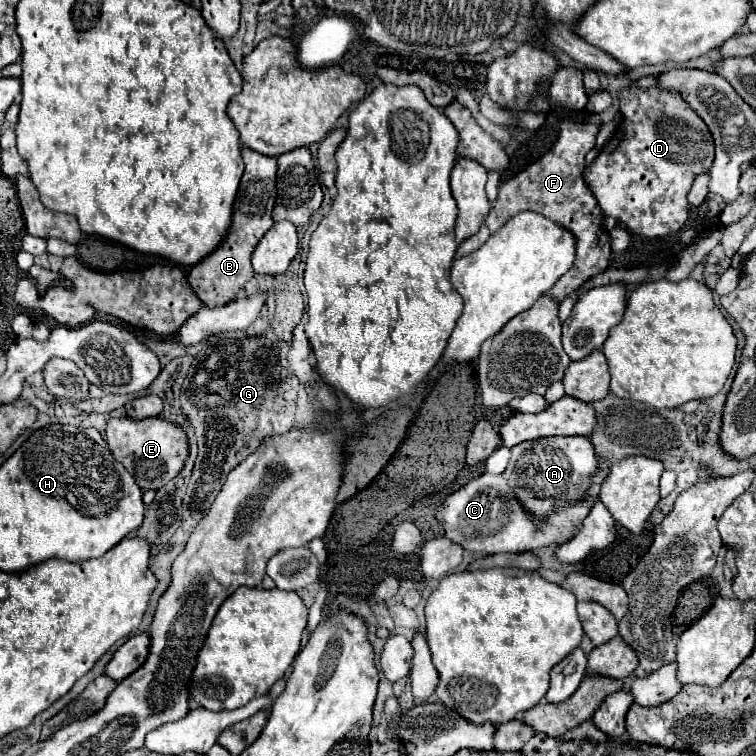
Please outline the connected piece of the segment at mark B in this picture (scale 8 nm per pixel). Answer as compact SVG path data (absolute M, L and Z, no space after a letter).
M242 146L242 158L244 158L246 170L242 174L240 188L234 200L232 224L226 232L226 238L214 252L210 252L206 258L202 258L198 264L194 264L188 270L190 286L198 292L198 298L206 306L228 304L240 294L240 288L244 288L244 284L254 276L254 270L250 266L250 256L258 240L272 226L270 214L276 200L276 158L262 156L260 152L254 152L246 146Z

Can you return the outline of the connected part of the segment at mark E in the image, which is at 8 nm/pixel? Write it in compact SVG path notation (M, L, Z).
M146 418L146 420L110 420L106 424L104 440L108 442L114 458L124 464L124 468L134 476L136 484L142 490L158 490L170 482L184 466L188 456L186 434L174 422L164 418Z

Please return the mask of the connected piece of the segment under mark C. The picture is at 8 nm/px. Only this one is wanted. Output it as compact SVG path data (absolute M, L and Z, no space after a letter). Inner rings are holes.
M600 464L598 472L594 474L590 492L582 502L572 504L570 508L564 508L562 512L556 512L548 522L540 524L534 522L526 512L522 512L522 506L514 496L510 496L510 486L502 476L490 476L484 474L472 482L468 482L464 488L454 492L446 498L444 510L438 512L438 520L444 524L446 536L454 540L456 544L462 544L464 550L480 552L480 554L498 554L498 552L526 552L532 548L544 548L550 544L562 544L570 540L570 534L576 532L580 522L588 516L592 504L598 500L600 484L604 476L608 474L608 466Z

